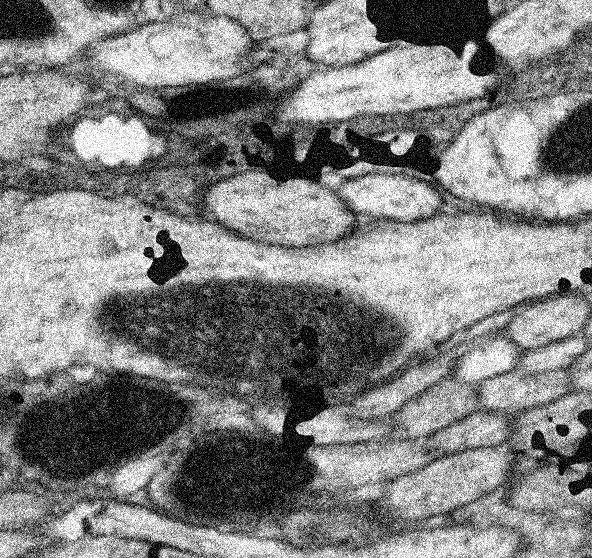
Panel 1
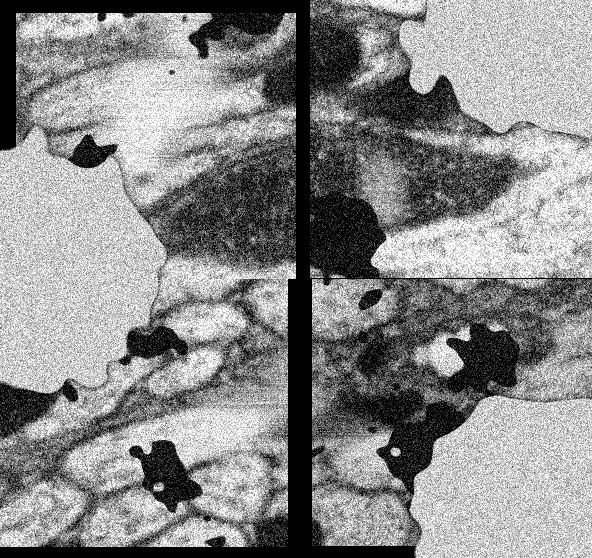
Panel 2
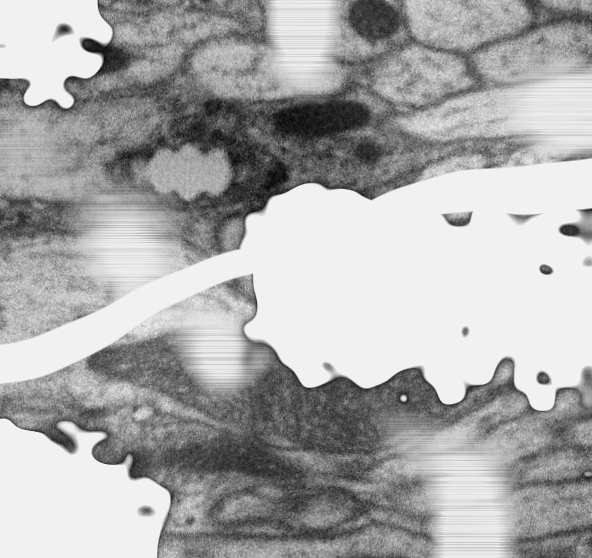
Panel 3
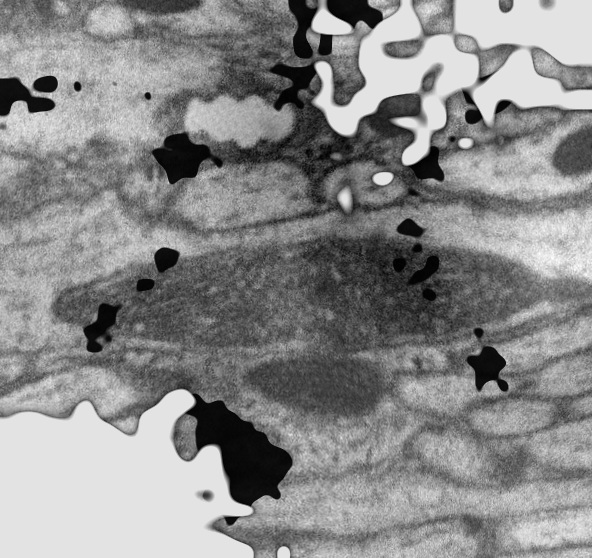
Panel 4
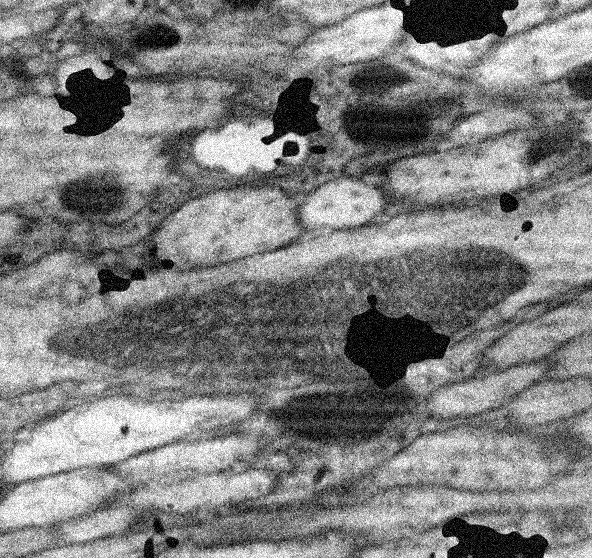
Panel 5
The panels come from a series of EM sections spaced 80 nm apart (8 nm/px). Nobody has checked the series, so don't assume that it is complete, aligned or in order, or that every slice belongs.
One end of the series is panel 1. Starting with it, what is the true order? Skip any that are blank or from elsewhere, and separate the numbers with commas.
1, 2, 3, 4, 5

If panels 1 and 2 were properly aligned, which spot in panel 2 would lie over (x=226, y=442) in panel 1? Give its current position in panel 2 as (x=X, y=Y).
(x=339, y=83)

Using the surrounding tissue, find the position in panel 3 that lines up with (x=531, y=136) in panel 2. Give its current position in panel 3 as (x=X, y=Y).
(x=100, y=396)

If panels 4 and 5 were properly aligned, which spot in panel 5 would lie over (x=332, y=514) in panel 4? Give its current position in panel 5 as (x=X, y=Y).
(x=325, y=528)

